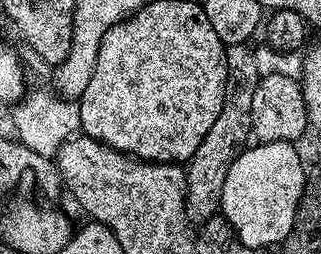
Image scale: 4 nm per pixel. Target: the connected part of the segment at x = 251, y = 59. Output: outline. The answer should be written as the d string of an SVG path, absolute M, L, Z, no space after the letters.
M229 44L226 48L226 70L224 105L216 121L208 129L207 136L200 141L199 148L184 169L187 210L193 216L196 214L204 219L217 214L228 169L239 153L245 150L252 135L252 100L260 78L254 51L247 44Z

